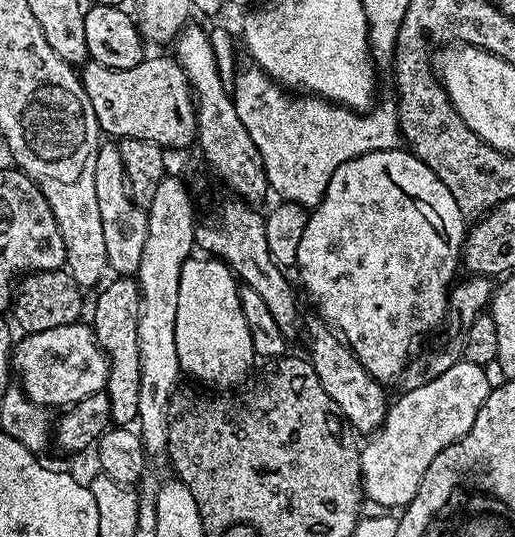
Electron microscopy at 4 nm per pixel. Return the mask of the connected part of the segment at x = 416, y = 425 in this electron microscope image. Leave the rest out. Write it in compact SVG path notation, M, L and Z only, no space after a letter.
M468 361L452 364L448 372L436 376L436 380L428 380L428 384L420 384L420 388L399 393L399 398L389 403L386 418L380 429L365 439L366 447L360 450L362 459L362 493L378 506L397 506L403 508L416 496L420 480L424 480L424 472L428 472L428 464L448 448L448 444L458 442L465 436L476 420L476 412L484 404L492 389L492 381L483 367Z

